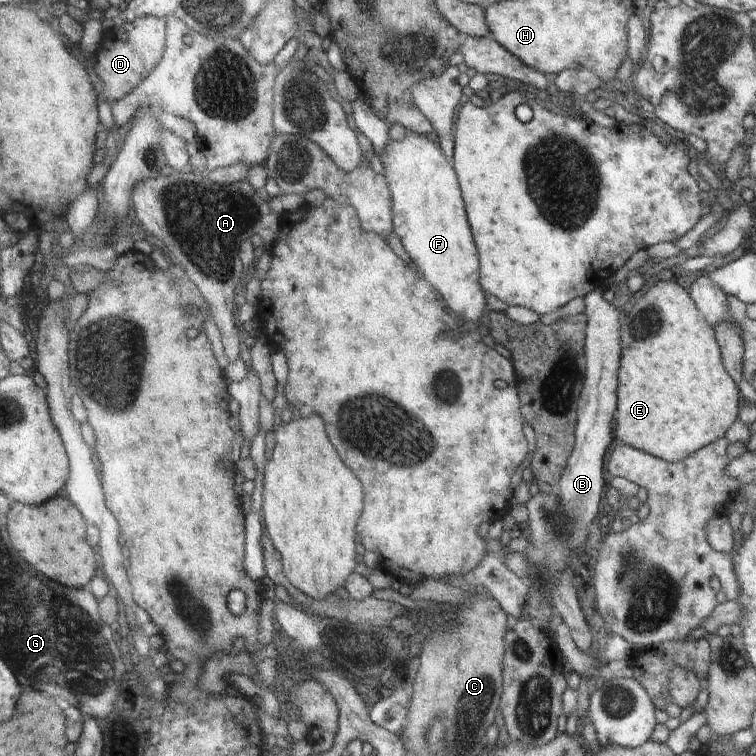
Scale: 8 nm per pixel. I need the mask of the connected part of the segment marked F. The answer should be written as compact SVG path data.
M407 130L407 135L402 141L389 139L390 144L381 160L386 170L384 176L388 180L389 189L393 195L393 230L412 262L422 272L422 276L430 280L430 284L434 284L434 288L438 288L442 296L446 296L446 304L450 304L450 308L454 308L458 316L472 322L472 326L476 328L480 324L482 314L488 315L490 310L486 305L484 296L486 292L480 288L480 249L474 240L473 229L469 225L456 169L450 166L450 161L447 160L441 148L438 148L432 140L424 138L424 134L418 135Z

